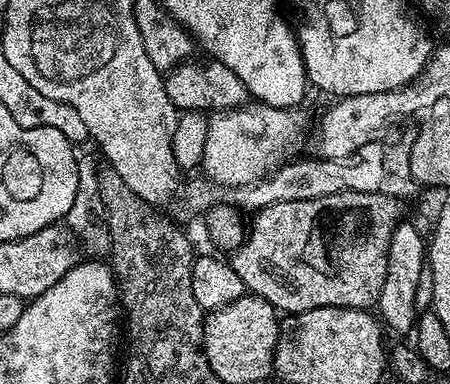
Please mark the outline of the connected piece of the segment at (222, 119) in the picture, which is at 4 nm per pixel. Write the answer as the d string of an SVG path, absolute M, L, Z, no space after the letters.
M256 100L251 104L237 106L235 110L222 110L211 115L208 131L204 134L204 155L200 162L204 165L203 177L216 183L221 188L254 184L267 174L273 174L281 166L293 161L301 153L304 146L304 133L309 133L310 122L300 108L285 108L283 106L266 106Z

